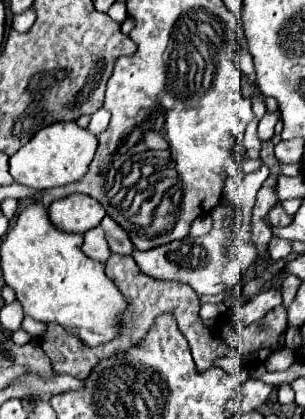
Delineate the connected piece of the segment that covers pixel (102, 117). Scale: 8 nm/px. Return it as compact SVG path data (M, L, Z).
M100 108L98 112L94 112L94 114L92 114L88 130L90 130L90 134L100 136L100 134L102 134L102 130L106 130L106 128L108 128L108 124L110 124L110 114L108 114L104 108Z

